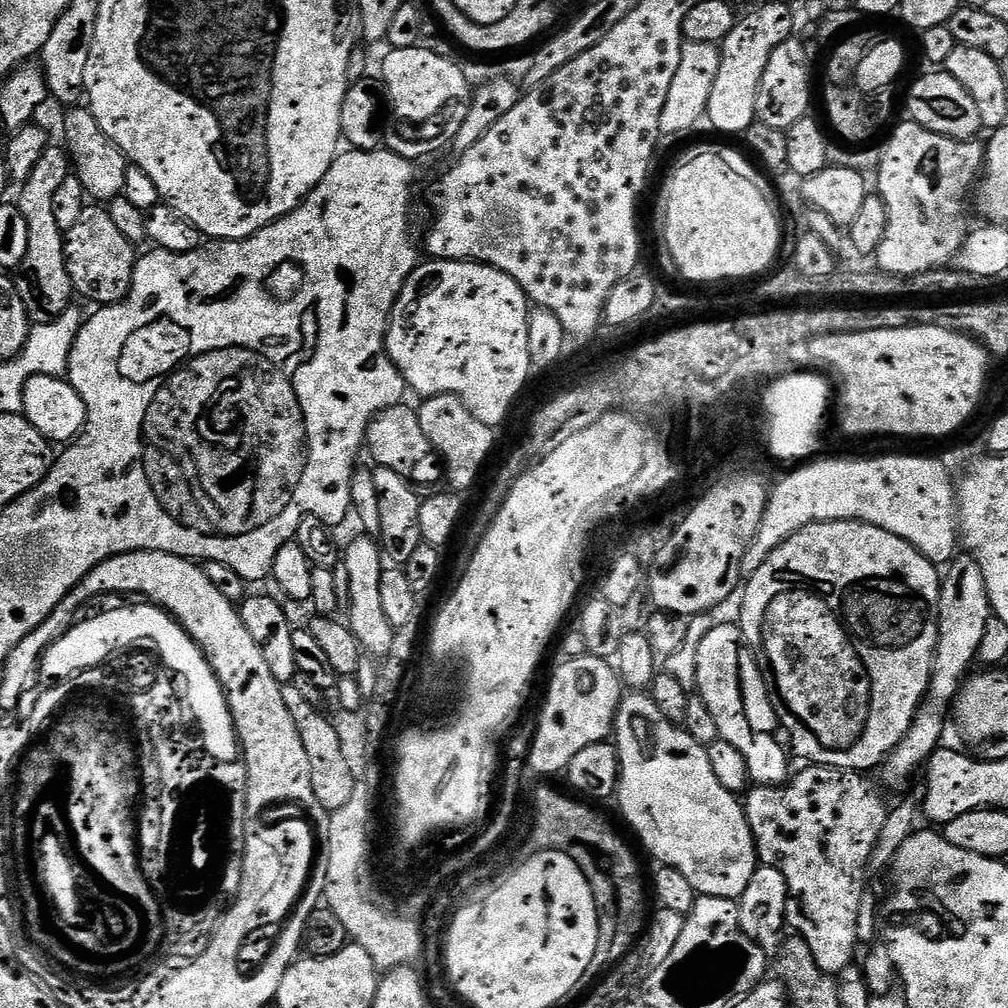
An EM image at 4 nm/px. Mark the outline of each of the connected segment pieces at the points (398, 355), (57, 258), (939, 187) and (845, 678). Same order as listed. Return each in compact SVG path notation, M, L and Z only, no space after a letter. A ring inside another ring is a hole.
M431 258L417 263L416 269L408 276L408 281L402 286L399 298L392 311L392 316L388 320L388 333L384 339L384 348L396 369L400 371L405 385L412 388L420 395L420 398L429 396L456 396L486 426L493 430L499 429L499 424L508 416L508 411L512 408L512 403L516 400L516 395L524 388L524 383L528 380L528 375L534 372L532 359L530 358L530 338L528 337L528 317L530 315L530 301L526 293L502 270L491 268L485 264L475 264L469 260L433 260Z
M49 146L38 158L38 166L34 166L34 174L23 181L18 199L18 207L22 218L26 218L26 258L20 263L14 285L24 304L24 315L33 325L53 324L60 315L70 307L74 300L74 289L70 282L70 274L66 270L64 257L64 233L58 222L54 222L54 194L62 182L70 175L68 156L62 149Z
M911 122L893 130L876 176L888 215L886 238L874 257L879 271L917 276L943 269L959 257L970 233L968 195L981 179L985 159L985 145L976 138L946 138Z
M823 520L821 524L808 524L802 530L798 530L791 536L790 539L784 540L782 546L778 546L778 550L774 550L766 558L766 562L762 562L762 566L758 566L755 574L747 577L746 583L742 588L742 596L744 592L744 601L740 604L740 620L738 619L738 627L744 632L744 640L750 646L750 650L754 654L754 658L760 667L762 678L768 687L768 697L772 703L772 709L776 712L776 719L779 727L782 729L783 735L788 735L787 743L792 743L791 751L804 759L812 766L823 766L826 768L843 768L850 772L858 772L861 774L867 773L867 768L872 770L879 769L883 764L884 759L894 750L894 746L898 746L898 742L902 742L902 738L910 730L912 719L916 717L917 710L920 709L920 701L928 692L928 683L932 677L932 655L936 653L936 643L938 642L938 602L940 601L940 586L942 583L942 576L939 572L937 565L931 564L922 553L919 552L914 546L910 546L910 542L906 542L902 538L898 538L898 534L890 534L886 530L882 530L873 524L865 524L863 520Z

